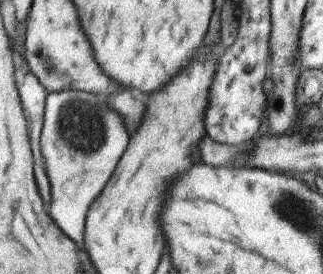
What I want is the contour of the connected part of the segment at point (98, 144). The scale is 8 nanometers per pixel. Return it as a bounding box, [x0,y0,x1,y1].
[39,92,129,246]

